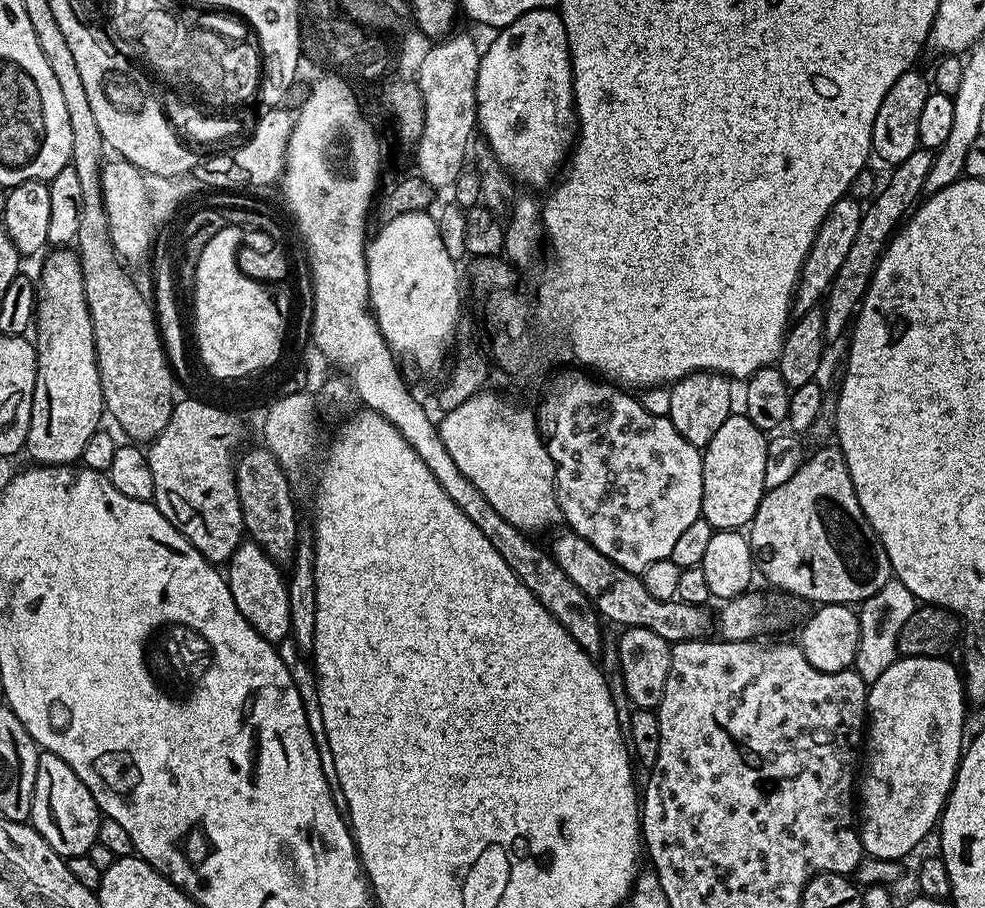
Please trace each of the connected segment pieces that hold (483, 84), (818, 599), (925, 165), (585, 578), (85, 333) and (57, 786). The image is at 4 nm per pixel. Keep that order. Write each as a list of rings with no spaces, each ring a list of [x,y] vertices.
[[[555,7],[534,9],[522,14],[513,24],[499,29],[493,36],[496,37],[492,45],[485,47],[480,57],[476,83],[476,123],[479,135],[484,135],[485,142],[492,147],[491,155],[501,163],[513,181],[529,184],[532,188],[547,189],[561,171],[560,163],[569,159],[578,135],[572,55],[568,49],[564,20]]]
[[[838,446],[820,448],[813,456],[811,453],[788,482],[782,483],[782,486],[778,486],[776,489],[767,489],[765,491],[750,525],[750,539],[752,542],[752,554],[755,563],[758,565],[759,575],[761,572],[774,587],[782,588],[792,596],[801,596],[804,600],[813,600],[813,605],[816,606],[822,604],[859,606],[864,603],[866,598],[878,594],[878,590],[882,590],[882,586],[886,586],[886,582],[893,579],[890,558],[886,554],[878,534],[874,534],[874,526],[870,526],[866,514],[862,514],[862,506],[858,502],[858,494],[854,490],[854,482],[850,478],[850,470],[846,466],[846,458]]]
[[[916,148],[914,154],[910,154],[910,158],[906,158],[906,162],[895,165],[887,173],[886,179],[888,181],[885,182],[884,189],[873,198],[872,205],[867,205],[864,208],[862,222],[858,225],[858,235],[855,236],[848,256],[842,261],[842,267],[839,268],[834,282],[828,288],[827,296],[822,301],[825,341],[832,342],[832,340],[838,339],[843,332],[845,335],[849,331],[859,306],[864,300],[866,290],[872,281],[876,263],[879,262],[881,254],[888,247],[888,241],[901,227],[905,217],[913,211],[917,201],[921,199],[926,174],[930,174],[932,158],[933,153],[929,149]]]
[[[563,530],[552,540],[550,545],[550,553],[554,562],[562,568],[563,573],[575,586],[581,588],[582,593],[586,594],[586,598],[590,600],[598,613],[605,621],[613,620],[614,623],[620,624],[624,628],[645,628],[646,630],[654,630],[654,634],[658,634],[662,638],[666,638],[669,644],[677,644],[683,640],[703,640],[709,635],[708,627],[713,627],[714,616],[707,611],[709,610],[703,604],[687,604],[681,600],[659,600],[654,598],[654,594],[650,594],[650,590],[646,590],[643,579],[637,573],[630,570],[622,570],[622,566],[618,566],[618,562],[610,562],[610,558],[606,558],[606,554],[601,554],[599,550],[594,550],[594,546],[590,546],[590,542],[586,542],[586,538],[582,538],[578,533],[571,530]]]
[[[60,250],[57,256],[45,255],[45,268],[40,272],[40,280],[38,276],[38,299],[36,301],[36,314],[34,317],[35,327],[34,333],[40,337],[35,339],[35,345],[38,349],[38,375],[36,378],[36,385],[34,386],[34,398],[32,399],[32,425],[28,431],[28,442],[26,445],[26,452],[33,456],[33,461],[36,464],[71,464],[75,465],[80,455],[81,448],[86,446],[86,442],[90,438],[90,434],[98,431],[98,424],[96,424],[96,416],[104,416],[106,409],[104,407],[102,386],[98,382],[99,366],[96,360],[95,338],[94,330],[90,327],[87,302],[84,295],[81,293],[81,280],[83,272],[80,269],[80,258],[75,251]]]
[[[41,751],[38,758],[38,774],[34,778],[34,798],[30,823],[36,833],[60,856],[86,856],[90,846],[98,842],[98,826],[102,819],[100,808],[94,802],[90,790],[52,752]]]

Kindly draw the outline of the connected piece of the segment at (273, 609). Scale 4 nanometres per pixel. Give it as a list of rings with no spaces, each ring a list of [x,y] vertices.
[[[241,542],[238,550],[228,559],[226,579],[230,586],[230,594],[234,598],[234,606],[238,606],[238,614],[262,634],[262,638],[273,642],[287,641],[292,627],[290,626],[290,598],[285,573],[281,565],[271,560],[259,545],[253,542]]]

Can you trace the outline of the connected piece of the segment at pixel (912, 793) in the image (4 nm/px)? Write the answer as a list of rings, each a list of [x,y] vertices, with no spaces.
[[[900,656],[868,689],[868,707],[866,709],[866,755],[862,760],[862,779],[858,784],[858,831],[860,841],[868,856],[876,859],[903,861],[928,836],[928,831],[937,827],[944,803],[952,792],[952,783],[956,780],[956,771],[960,757],[966,747],[964,736],[964,715],[969,705],[964,695],[964,678],[959,667],[951,664],[951,659],[942,656]]]

